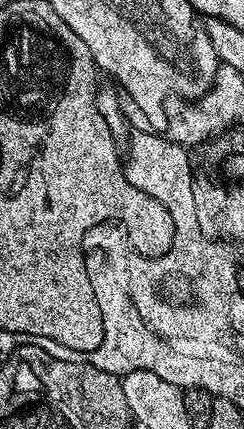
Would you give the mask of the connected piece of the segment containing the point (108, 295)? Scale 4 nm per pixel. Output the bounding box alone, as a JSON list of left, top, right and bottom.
[87,245,203,391]

